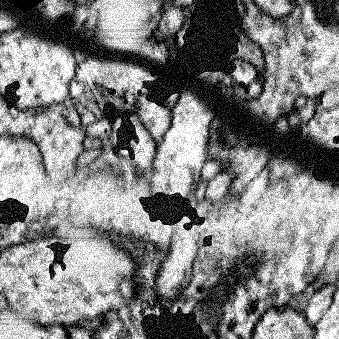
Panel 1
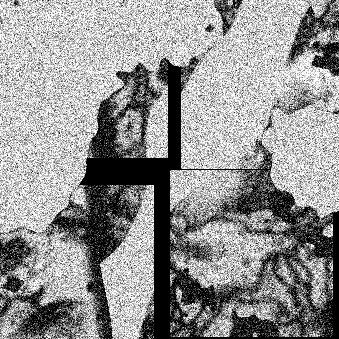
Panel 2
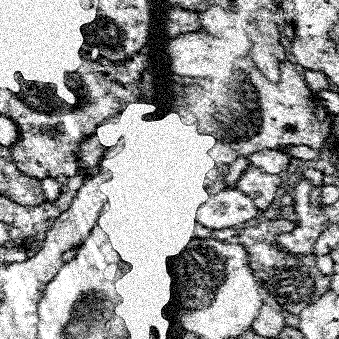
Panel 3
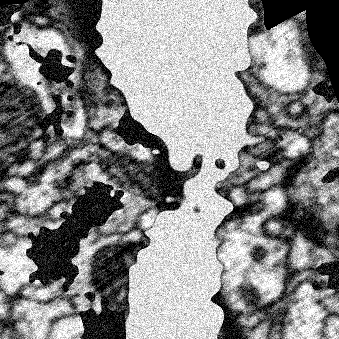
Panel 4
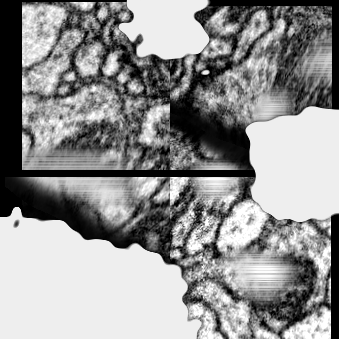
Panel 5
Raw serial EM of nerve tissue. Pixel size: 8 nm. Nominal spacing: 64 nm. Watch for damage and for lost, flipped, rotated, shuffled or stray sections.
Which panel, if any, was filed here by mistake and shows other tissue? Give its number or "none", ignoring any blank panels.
1

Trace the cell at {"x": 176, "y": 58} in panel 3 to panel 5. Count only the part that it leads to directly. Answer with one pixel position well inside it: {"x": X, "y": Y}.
{"x": 246, "y": 222}

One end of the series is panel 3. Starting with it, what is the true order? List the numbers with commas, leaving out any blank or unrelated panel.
3, 2, 4, 5

